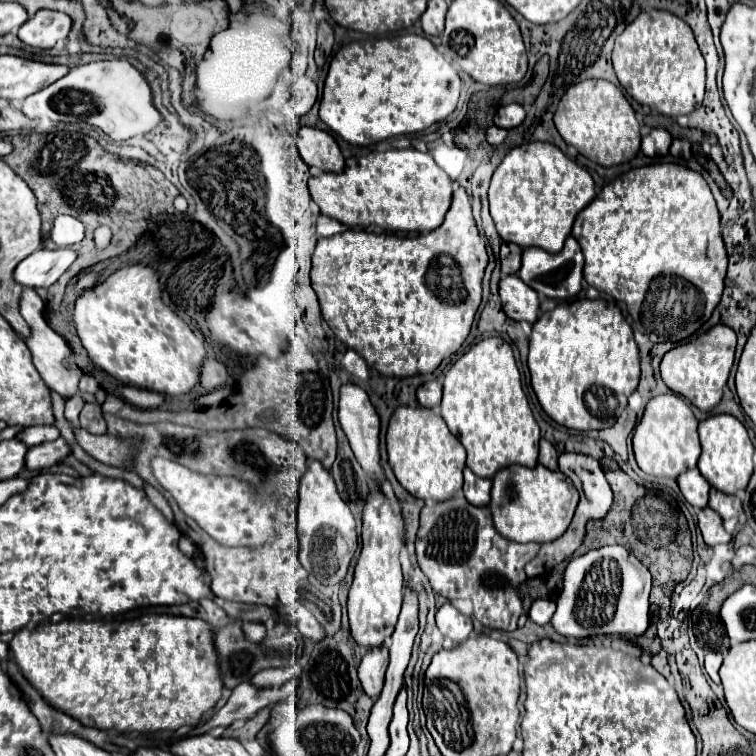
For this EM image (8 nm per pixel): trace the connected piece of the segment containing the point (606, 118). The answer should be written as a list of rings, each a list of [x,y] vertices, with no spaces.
[[[586,79],[566,91],[554,113],[558,133],[590,161],[604,167],[630,161],[640,151],[640,123],[624,93],[606,79]]]

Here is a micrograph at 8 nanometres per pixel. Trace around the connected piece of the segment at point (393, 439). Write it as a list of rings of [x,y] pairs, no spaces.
[[[398,407],[390,419],[388,433],[388,459],[396,479],[418,499],[446,501],[462,489],[462,469],[466,465],[466,449],[450,433],[444,419],[424,407]]]

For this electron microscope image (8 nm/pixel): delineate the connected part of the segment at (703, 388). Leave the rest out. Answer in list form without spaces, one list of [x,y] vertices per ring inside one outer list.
[[[714,325],[704,335],[696,337],[690,343],[678,345],[668,351],[660,363],[660,373],[664,383],[678,395],[686,397],[700,411],[710,411],[722,399],[722,389],[728,381],[736,349],[736,333],[728,325]]]

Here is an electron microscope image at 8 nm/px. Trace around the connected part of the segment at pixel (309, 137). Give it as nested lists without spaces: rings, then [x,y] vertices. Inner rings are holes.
[[[302,127],[296,135],[296,145],[308,167],[318,167],[332,173],[340,173],[344,169],[344,157],[330,133],[314,127]]]

